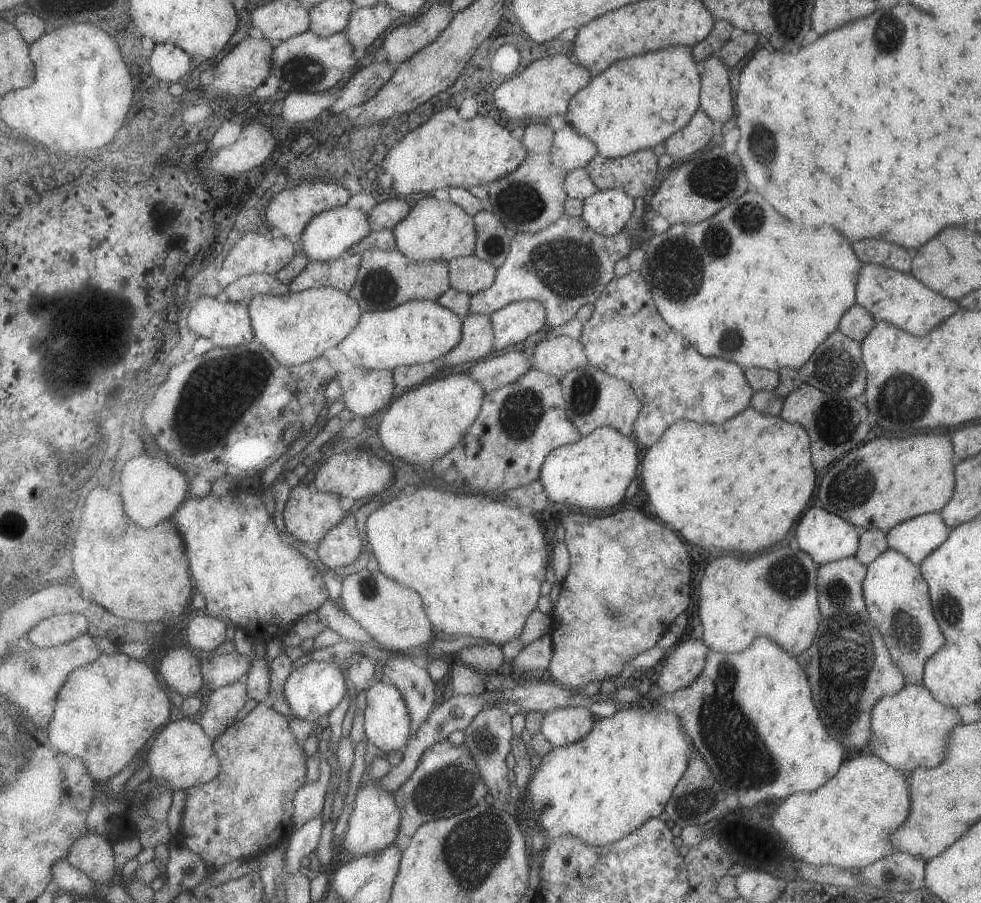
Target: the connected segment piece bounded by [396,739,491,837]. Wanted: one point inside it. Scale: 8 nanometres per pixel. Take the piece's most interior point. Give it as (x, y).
(449, 781)

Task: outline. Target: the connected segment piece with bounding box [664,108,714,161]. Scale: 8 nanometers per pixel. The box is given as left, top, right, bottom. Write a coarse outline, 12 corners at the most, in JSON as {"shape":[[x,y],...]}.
{"shape":[[699,108],[665,140],[666,152],[687,160],[714,136],[714,121]]}

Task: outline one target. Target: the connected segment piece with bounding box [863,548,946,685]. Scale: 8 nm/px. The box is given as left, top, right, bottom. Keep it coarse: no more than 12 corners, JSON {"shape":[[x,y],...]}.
{"shape":[[889,548],[867,566],[868,618],[905,684],[946,638],[921,568]]}

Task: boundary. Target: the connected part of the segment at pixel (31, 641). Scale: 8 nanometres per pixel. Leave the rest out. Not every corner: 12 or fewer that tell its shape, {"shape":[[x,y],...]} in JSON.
{"shape":[[85,614],[44,619],[26,644],[49,649],[90,634]]}

